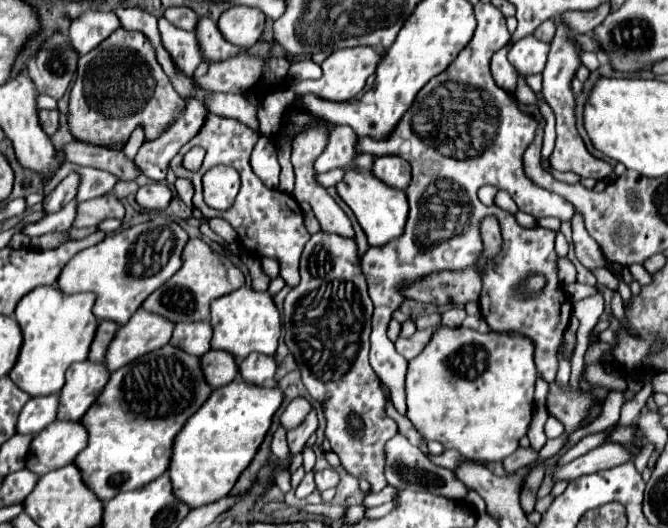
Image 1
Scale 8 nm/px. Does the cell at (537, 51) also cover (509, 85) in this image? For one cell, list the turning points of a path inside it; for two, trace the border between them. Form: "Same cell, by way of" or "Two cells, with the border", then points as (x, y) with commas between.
Two cells, with the border (514, 42), (513, 47), (509, 50), (508, 59), (509, 62), (513, 65), (513, 68), (515, 68), (515, 70), (520, 75)

